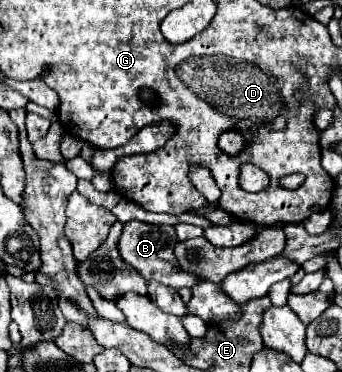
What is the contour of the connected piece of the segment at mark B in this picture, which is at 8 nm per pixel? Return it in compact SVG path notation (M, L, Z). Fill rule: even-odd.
M129 221L123 225L123 233L119 237L119 253L145 281L159 281L167 287L181 289L181 287L193 287L201 281L197 275L183 275L183 271L177 265L177 257L173 253L177 245L177 235L173 225L149 225L143 221Z

